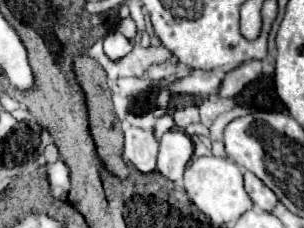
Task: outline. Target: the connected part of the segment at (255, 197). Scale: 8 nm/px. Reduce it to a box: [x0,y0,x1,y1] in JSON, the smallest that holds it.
[244,172,278,212]

